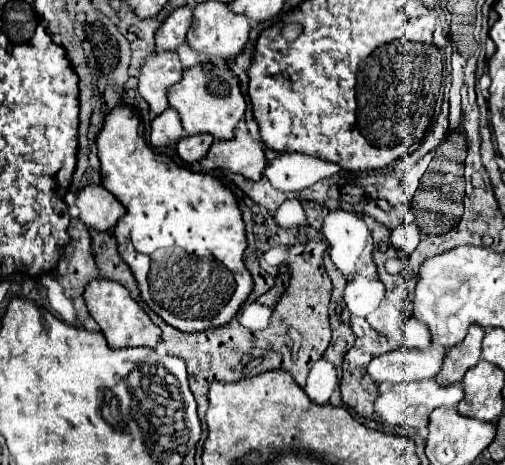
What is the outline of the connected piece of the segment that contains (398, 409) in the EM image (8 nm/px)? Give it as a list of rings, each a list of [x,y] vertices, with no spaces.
[[[419,380],[419,382],[403,382],[393,386],[389,392],[383,392],[377,396],[375,402],[375,414],[393,426],[411,426],[411,428],[421,428],[427,426],[429,414],[439,408],[439,406],[457,406],[459,400],[463,398],[463,386],[453,384],[453,386],[441,386],[435,380]]]

